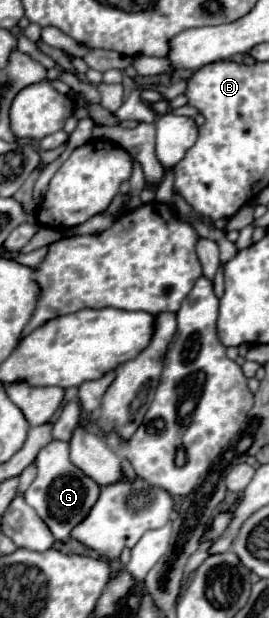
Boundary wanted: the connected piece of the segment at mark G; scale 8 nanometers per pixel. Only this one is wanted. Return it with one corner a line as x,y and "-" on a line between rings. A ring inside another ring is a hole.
49,442
35,458
37,466
37,478
29,486
29,490
23,494
25,502
35,508
35,512
41,516
41,520
49,526
51,534
57,542
69,542
71,530
87,518
91,506
97,502
101,486
87,478
77,466
69,460
69,444
67,442

